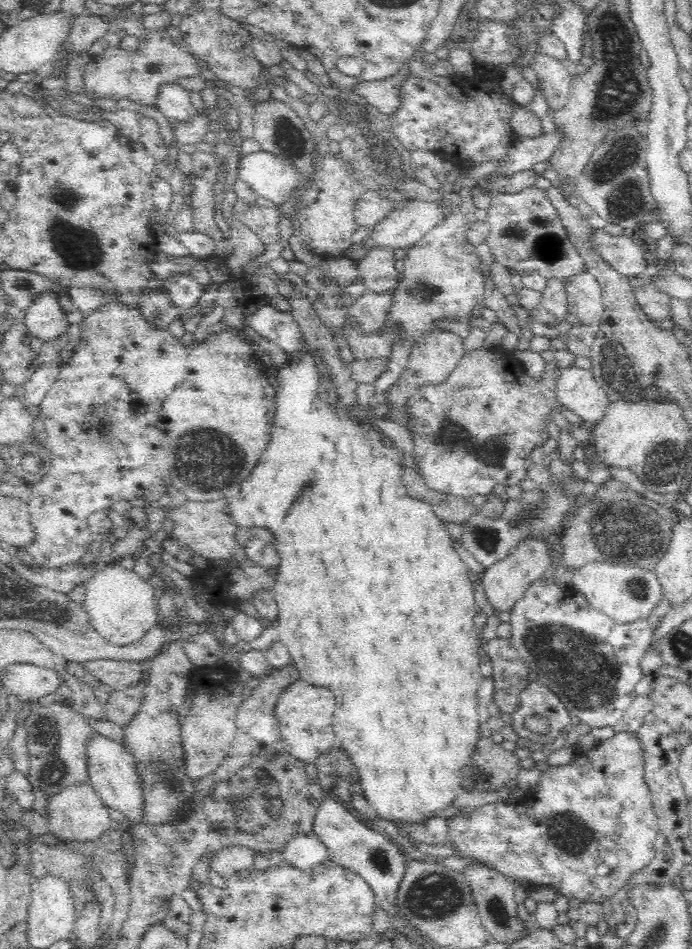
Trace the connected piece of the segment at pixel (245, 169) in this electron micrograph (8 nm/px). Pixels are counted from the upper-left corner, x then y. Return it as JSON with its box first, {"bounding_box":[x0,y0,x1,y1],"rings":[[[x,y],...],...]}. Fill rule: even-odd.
{"bounding_box":[238,151,307,204],"rings":[[[266,151],[242,156],[238,178],[248,182],[260,196],[282,204],[302,182],[307,171],[296,168],[290,160]]]}

